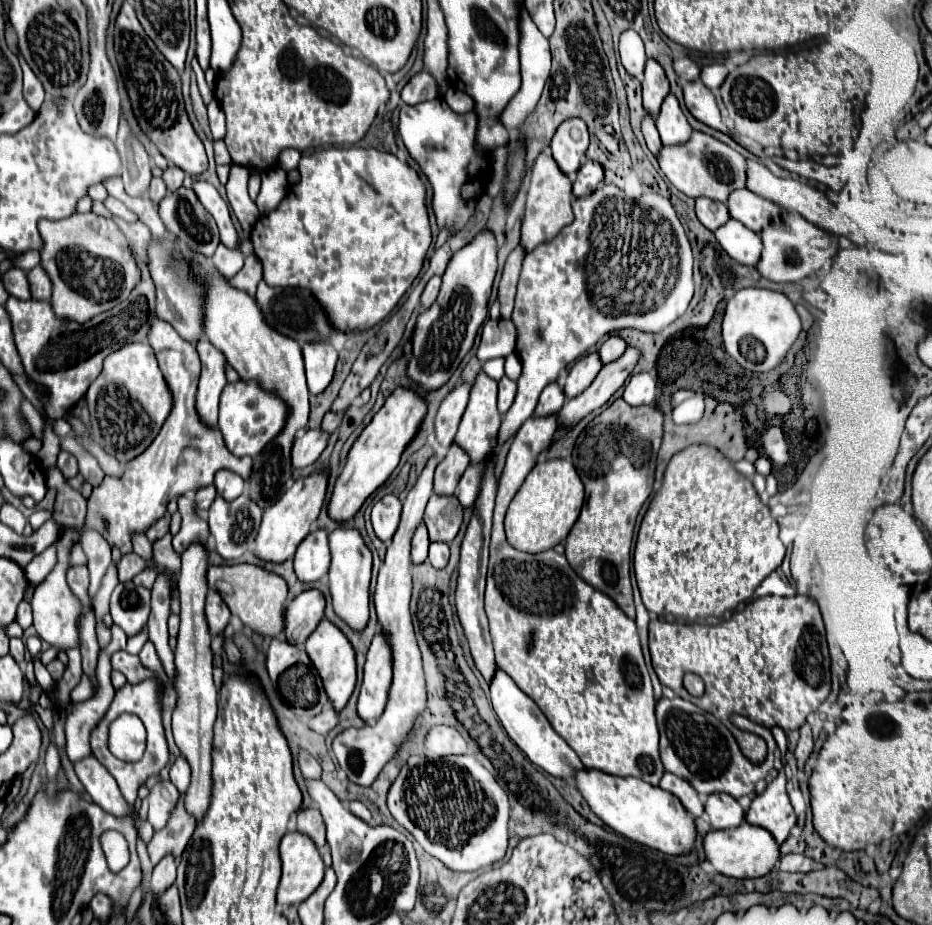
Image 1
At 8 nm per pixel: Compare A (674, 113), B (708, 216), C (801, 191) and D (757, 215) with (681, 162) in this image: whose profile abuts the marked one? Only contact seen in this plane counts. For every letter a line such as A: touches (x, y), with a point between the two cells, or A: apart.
A: touches (679, 143)
B: touches (710, 199)
C: touches (745, 172)
D: touches (732, 191)

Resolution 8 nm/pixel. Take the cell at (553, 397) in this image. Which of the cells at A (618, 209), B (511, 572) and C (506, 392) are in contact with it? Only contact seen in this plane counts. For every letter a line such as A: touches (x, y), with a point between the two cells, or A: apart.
A: touches (539, 396)
B: touches (543, 418)
C: apart

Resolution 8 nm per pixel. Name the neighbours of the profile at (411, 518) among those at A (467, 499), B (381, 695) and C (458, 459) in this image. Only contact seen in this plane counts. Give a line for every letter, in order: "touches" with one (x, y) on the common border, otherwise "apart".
A: apart
B: touches (392, 674)
C: touches (433, 475)

